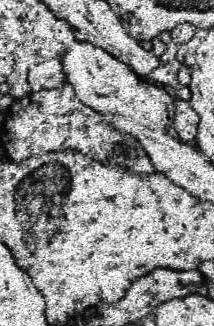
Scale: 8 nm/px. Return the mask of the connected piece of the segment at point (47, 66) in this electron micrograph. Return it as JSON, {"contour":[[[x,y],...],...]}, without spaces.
{"contour":[[[53,58],[53,60],[41,60],[37,64],[31,66],[27,82],[29,82],[29,90],[37,92],[37,90],[45,90],[45,88],[55,88],[59,84],[63,84],[63,72],[61,72],[61,60]]]}

